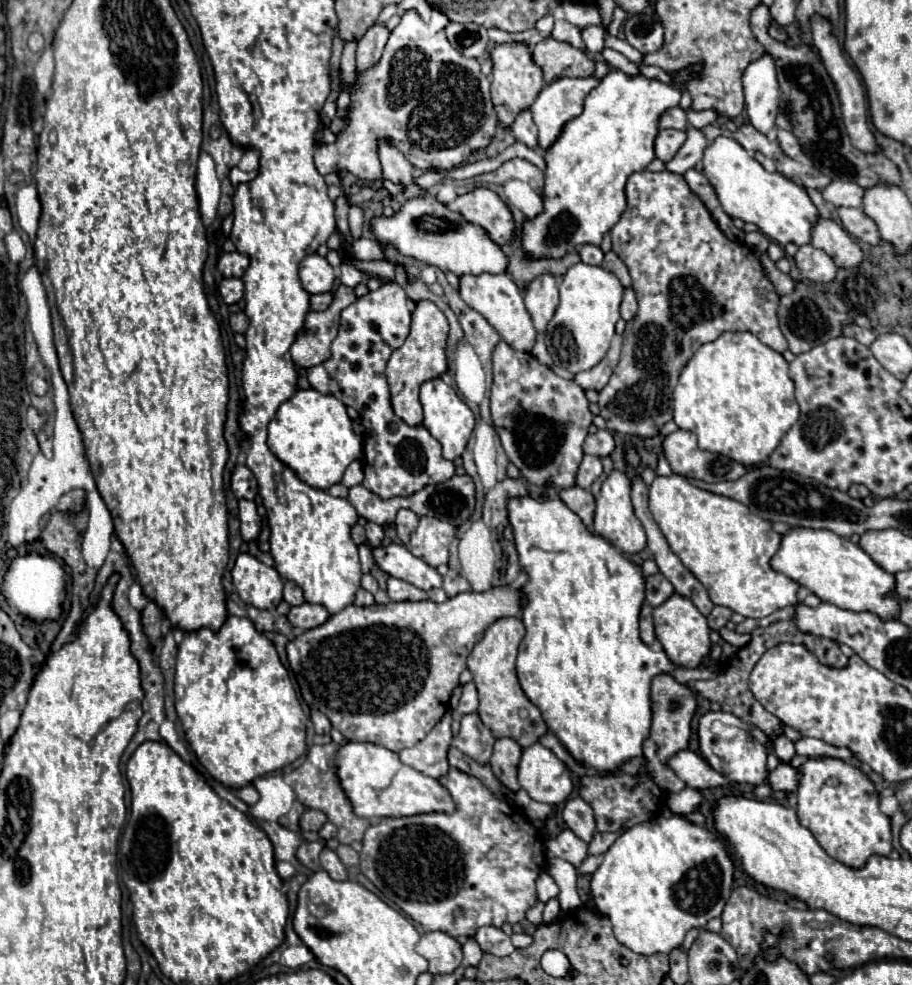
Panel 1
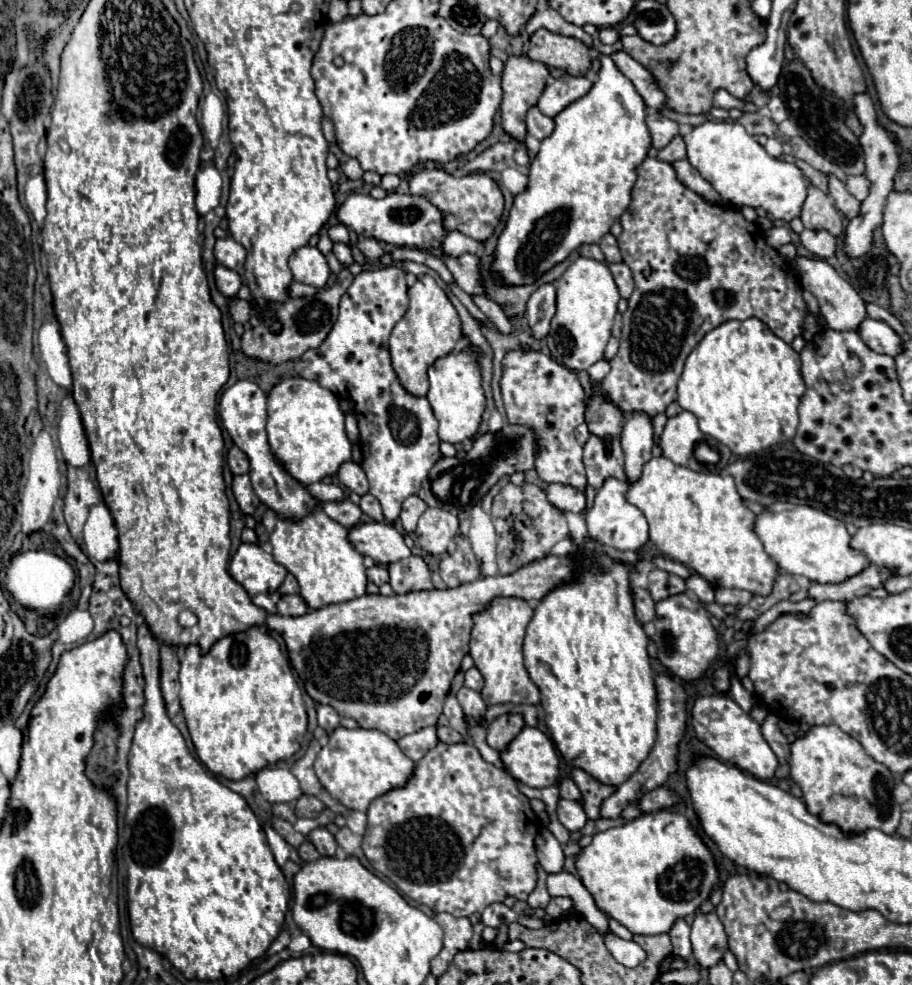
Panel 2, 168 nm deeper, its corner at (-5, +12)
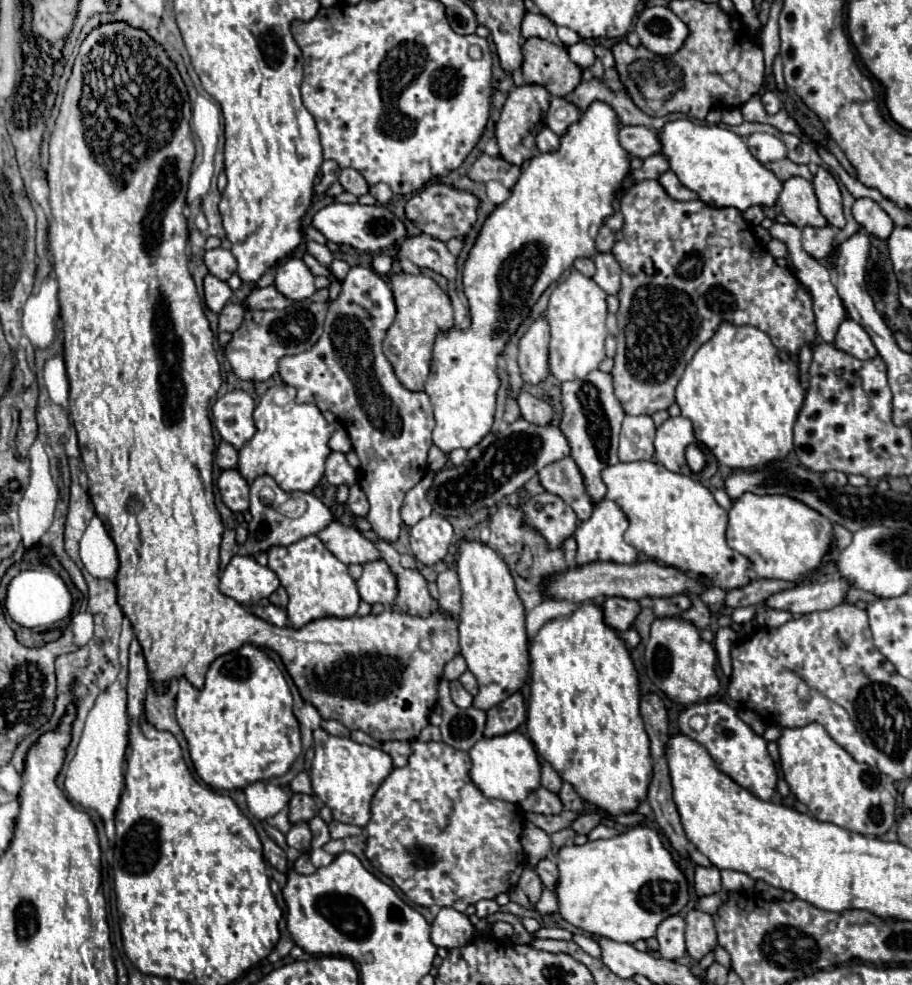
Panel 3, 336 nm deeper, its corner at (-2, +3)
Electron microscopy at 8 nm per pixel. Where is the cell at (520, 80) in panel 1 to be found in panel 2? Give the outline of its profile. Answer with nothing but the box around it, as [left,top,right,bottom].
[500,54,550,140]

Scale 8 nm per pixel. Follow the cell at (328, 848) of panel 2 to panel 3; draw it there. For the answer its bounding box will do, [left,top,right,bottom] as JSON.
[287,823,311,851]

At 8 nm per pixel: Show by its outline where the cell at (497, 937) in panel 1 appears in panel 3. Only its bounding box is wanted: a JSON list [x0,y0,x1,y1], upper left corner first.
[475,899,499,917]

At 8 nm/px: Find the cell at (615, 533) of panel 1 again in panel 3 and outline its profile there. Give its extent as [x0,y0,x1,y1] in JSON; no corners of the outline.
[575,501,637,565]

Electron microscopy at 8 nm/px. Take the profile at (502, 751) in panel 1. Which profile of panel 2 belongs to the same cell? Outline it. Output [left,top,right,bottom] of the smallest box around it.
[488,714,524,752]

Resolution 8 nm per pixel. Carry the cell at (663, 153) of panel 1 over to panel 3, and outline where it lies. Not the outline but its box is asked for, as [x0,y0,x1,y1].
[619,125,661,159]

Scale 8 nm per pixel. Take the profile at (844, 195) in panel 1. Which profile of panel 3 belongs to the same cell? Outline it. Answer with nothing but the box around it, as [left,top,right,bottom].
[853,199,895,241]

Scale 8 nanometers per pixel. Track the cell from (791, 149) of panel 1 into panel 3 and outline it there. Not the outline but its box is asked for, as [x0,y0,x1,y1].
[761,91,781,115]

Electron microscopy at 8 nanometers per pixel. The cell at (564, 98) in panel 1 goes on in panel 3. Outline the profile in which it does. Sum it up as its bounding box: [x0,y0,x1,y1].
[547,97,581,137]

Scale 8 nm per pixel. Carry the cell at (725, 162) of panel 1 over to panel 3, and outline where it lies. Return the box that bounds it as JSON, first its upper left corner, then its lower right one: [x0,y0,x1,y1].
[657,119,781,211]

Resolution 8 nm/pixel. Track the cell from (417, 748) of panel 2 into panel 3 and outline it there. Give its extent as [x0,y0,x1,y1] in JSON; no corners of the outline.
[381,741,411,767]

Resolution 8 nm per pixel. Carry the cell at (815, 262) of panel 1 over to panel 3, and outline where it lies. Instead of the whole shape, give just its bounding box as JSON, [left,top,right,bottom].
[803,227,833,259]

